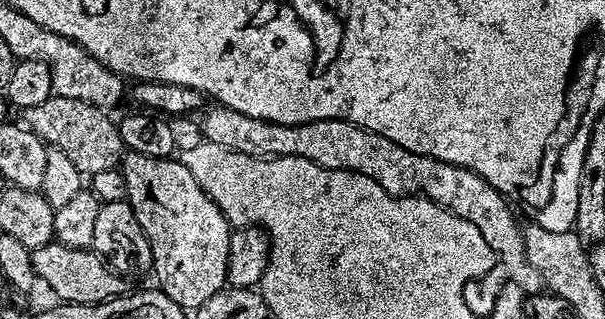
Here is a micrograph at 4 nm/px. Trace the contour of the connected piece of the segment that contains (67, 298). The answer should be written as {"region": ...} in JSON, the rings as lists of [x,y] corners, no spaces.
{"region":[[[52,241],[34,248],[31,260],[36,280],[40,284],[44,283],[56,295],[56,300],[65,303],[103,303],[128,290],[128,280],[106,266],[103,256],[95,254],[91,249]]]}

